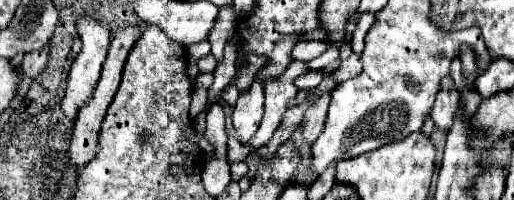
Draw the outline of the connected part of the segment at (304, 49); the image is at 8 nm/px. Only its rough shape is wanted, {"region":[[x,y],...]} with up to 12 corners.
{"region":[[298,41],[292,57],[310,61],[324,53],[324,41]]}

